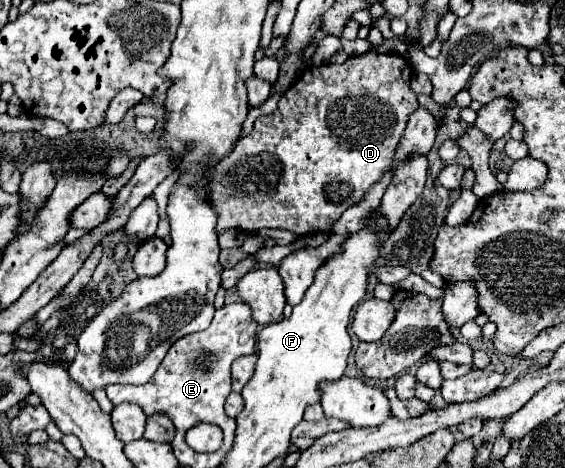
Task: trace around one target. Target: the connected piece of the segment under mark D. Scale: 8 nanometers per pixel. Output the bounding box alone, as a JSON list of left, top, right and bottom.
[210,53,418,233]

